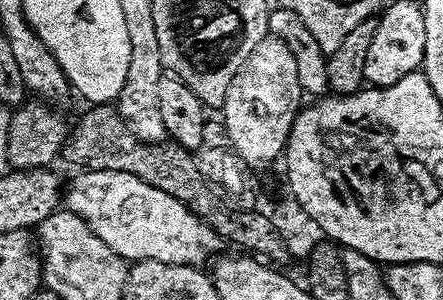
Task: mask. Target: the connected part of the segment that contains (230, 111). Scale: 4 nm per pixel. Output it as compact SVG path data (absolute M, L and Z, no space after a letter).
M267 36L251 51L251 55L239 67L223 106L223 124L231 139L233 149L251 167L269 165L285 152L293 121L303 108L303 90L299 83L299 71L295 71L295 55L281 38Z

